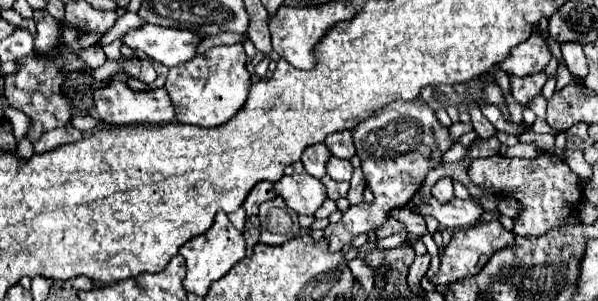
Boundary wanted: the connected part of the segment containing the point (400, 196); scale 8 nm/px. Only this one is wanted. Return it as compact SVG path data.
M422 99L394 101L382 107L380 111L376 111L376 115L362 121L352 131L352 135L358 151L356 155L362 159L366 185L372 189L375 200L358 213L360 225L342 225L340 221L324 229L324 237L330 241L330 251L340 251L356 235L382 227L388 219L388 213L392 209L404 207L412 199L412 195L422 187L428 171L440 165L440 157L452 147L448 129L438 123L434 111L424 105Z

